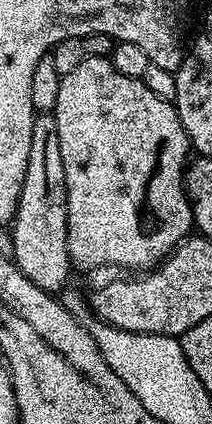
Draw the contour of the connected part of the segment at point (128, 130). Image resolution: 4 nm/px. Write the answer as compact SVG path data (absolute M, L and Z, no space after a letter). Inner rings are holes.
M95 55L70 73L60 76L58 85L58 101L56 102L56 124L58 125L58 145L62 149L62 169L66 173L66 245L68 257L73 268L80 271L92 271L95 267L125 267L128 273L143 273L152 270L167 259L181 241L189 238L193 230L192 205L188 201L188 193L184 190L184 172L190 162L190 144L186 129L182 129L182 121L178 117L175 106L168 103L156 91L147 87L144 79L126 77L126 73L118 73L114 69L111 58Z

